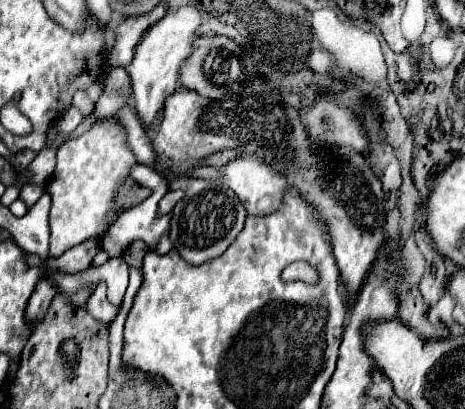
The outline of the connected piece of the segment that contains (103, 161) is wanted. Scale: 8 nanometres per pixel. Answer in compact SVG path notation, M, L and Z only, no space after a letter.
M115 118L109 120L101 120L97 124L91 126L91 130L87 134L81 134L77 138L67 140L59 152L57 152L57 166L55 172L47 184L45 190L51 192L51 212L49 212L49 224L51 224L51 256L61 256L63 252L67 252L69 248L89 240L91 236L101 234L103 230L107 230L107 216L109 216L109 208L113 202L113 194L117 190L117 186L121 184L121 180L125 180L129 176L129 168L135 164L135 156L133 152L127 148L125 142L125 130L121 128L121 124Z

